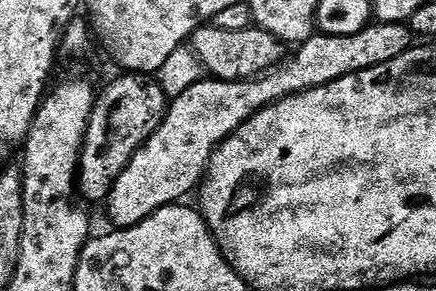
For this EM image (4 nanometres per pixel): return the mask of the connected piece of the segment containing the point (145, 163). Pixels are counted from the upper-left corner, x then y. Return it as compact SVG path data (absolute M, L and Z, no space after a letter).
M378 22L351 36L316 33L296 48L296 54L291 59L280 62L259 78L245 81L202 79L197 82L168 104L167 113L157 131L136 151L125 171L121 171L116 179L105 202L112 226L127 229L130 225L141 223L158 209L182 202L190 193L192 196L198 190L207 172L207 164L220 143L265 106L335 82L347 74L380 66L403 54L412 45L413 34L406 24Z

